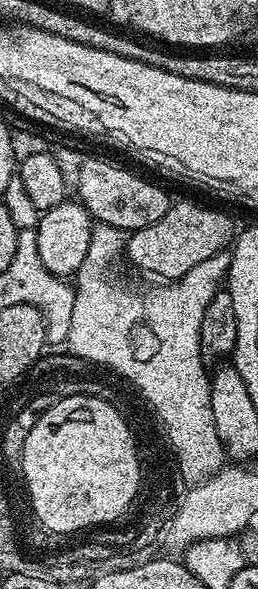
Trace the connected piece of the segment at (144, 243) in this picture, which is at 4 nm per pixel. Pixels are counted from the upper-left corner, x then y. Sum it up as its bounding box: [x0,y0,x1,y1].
[125,202,236,281]

